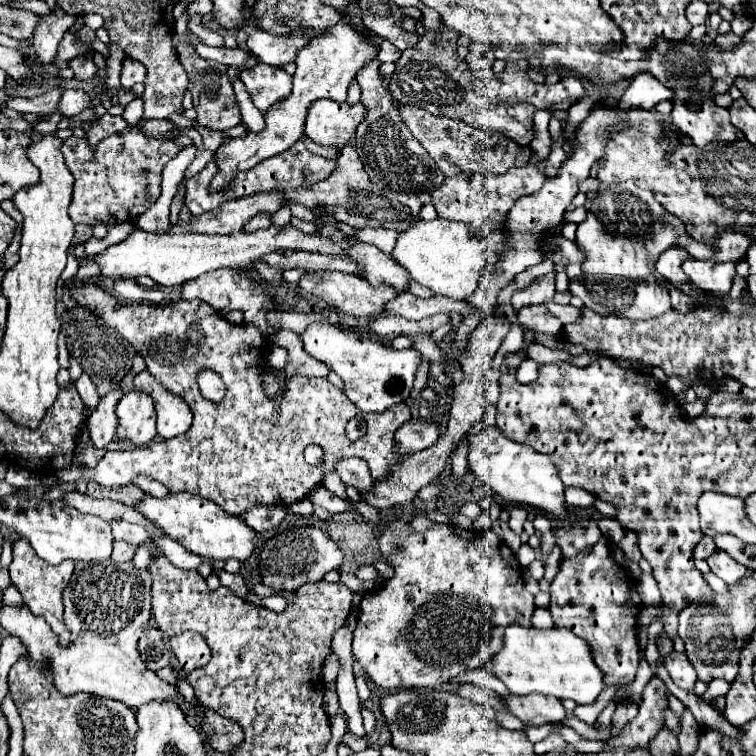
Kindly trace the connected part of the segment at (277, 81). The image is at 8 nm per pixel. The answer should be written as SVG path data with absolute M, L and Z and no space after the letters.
M256 64L250 70L242 70L240 78L246 84L246 90L252 96L252 102L263 113L268 110L268 106L275 104L276 100L286 98L292 88L292 76L278 66Z

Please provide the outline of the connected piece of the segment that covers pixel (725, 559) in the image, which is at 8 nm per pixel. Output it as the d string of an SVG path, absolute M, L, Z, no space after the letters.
M716 550L712 556L706 558L706 562L708 562L710 570L712 570L718 578L722 578L728 586L736 584L740 578L744 578L744 576L748 574L748 570L746 570L742 564L738 564L732 556L728 556L728 554L722 552L722 550Z

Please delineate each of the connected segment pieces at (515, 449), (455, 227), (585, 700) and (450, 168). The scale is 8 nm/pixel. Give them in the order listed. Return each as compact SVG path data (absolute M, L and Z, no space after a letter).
M496 426L468 436L468 468L504 502L528 504L558 518L566 516L564 484L556 474L556 466L552 466L552 458L508 440Z
M436 218L430 222L418 220L408 230L400 232L392 258L402 264L418 284L434 290L434 294L464 300L476 290L484 264L496 262L504 250L506 246L500 230L492 232L488 238L474 238L466 224Z
M510 624L504 630L502 650L490 656L484 668L492 676L500 678L510 694L520 696L536 690L540 694L548 694L560 700L572 698L576 704L592 704L604 690L602 674L592 662L588 644L564 628L538 630L534 626L524 628L520 624Z
M398 106L398 110L400 110L404 124L412 132L412 136L422 142L426 152L432 156L436 166L446 176L454 176L462 170L482 175L488 174L488 176L504 174L513 167L524 166L532 154L529 146L520 148L518 144L502 134L486 134L473 126L468 126L462 120L456 122L456 120L446 118L446 116L432 116L430 112L416 108L416 106Z

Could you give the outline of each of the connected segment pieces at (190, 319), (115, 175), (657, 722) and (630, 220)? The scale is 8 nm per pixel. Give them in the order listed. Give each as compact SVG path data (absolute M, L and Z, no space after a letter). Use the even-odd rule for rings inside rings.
M72 282L68 284L72 298L84 306L86 310L94 312L100 316L106 326L118 330L134 348L138 354L144 356L146 370L172 394L178 394L184 398L194 414L192 426L186 434L176 436L172 440L154 440L144 448L134 448L134 450L124 450L124 452L106 452L102 460L94 468L82 468L78 464L70 464L64 470L58 470L56 476L62 482L100 482L102 486L124 486L132 484L134 474L146 474L158 482L162 482L170 492L192 492L198 494L214 504L218 504L222 510L226 510L232 516L238 516L246 512L248 506L260 504L260 506L290 506L298 500L302 500L308 492L312 492L320 482L322 482L322 472L324 470L334 470L334 464L344 458L344 456L356 456L362 458L374 480L382 480L390 466L400 460L400 456L394 458L392 446L394 446L394 432L410 420L410 408L402 402L386 412L380 414L362 414L348 402L346 394L332 386L326 378L306 378L306 376L294 376L286 382L286 388L282 394L276 398L266 398L262 392L262 374L268 372L266 364L256 362L256 360L266 360L268 356L268 342L256 330L254 326L248 324L230 324L222 314L216 314L212 306L204 302L188 302L188 300L178 300L170 304L122 304L110 294L106 294L102 288L90 282ZM202 368L210 368L216 372L222 382L226 384L226 396L220 402L210 402L200 394L198 388L198 374ZM360 416L366 422L366 434L358 440L348 440L344 426L350 418ZM308 444L318 444L326 452L326 462L324 466L316 468L304 462L304 448Z
M128 126L120 134L104 138L96 150L90 148L88 138L68 138L62 142L62 154L68 170L74 176L74 192L70 202L70 218L74 224L94 226L98 222L134 222L152 206L162 192L162 168L172 160L182 146L174 140L156 140L140 134L138 126Z
M652 678L642 692L638 716L632 722L628 722L620 732L620 736L612 738L610 744L624 748L636 748L648 744L664 726L662 714L668 708L666 694L668 688L664 686L664 682L660 678Z
M626 180L626 182L614 182L612 186L600 186L596 192L586 194L586 220L578 224L576 244L586 254L586 260L582 264L584 266L582 270L586 274L606 272L606 274L642 280L646 274L650 274L648 264L656 262L656 258L664 250L676 246L676 240L682 234L684 234L684 224L678 222L678 218L672 218L672 214L668 214L664 206L660 206L652 198L652 192L638 188L632 180Z

